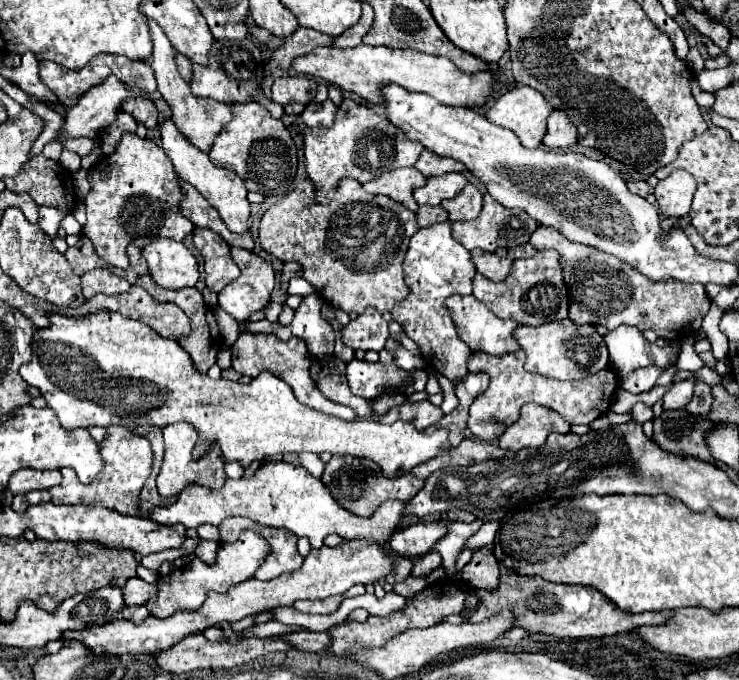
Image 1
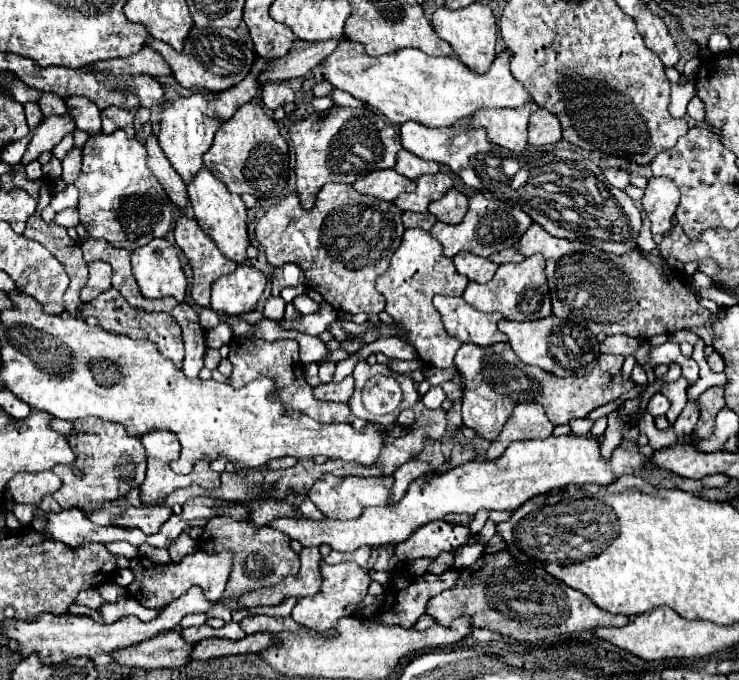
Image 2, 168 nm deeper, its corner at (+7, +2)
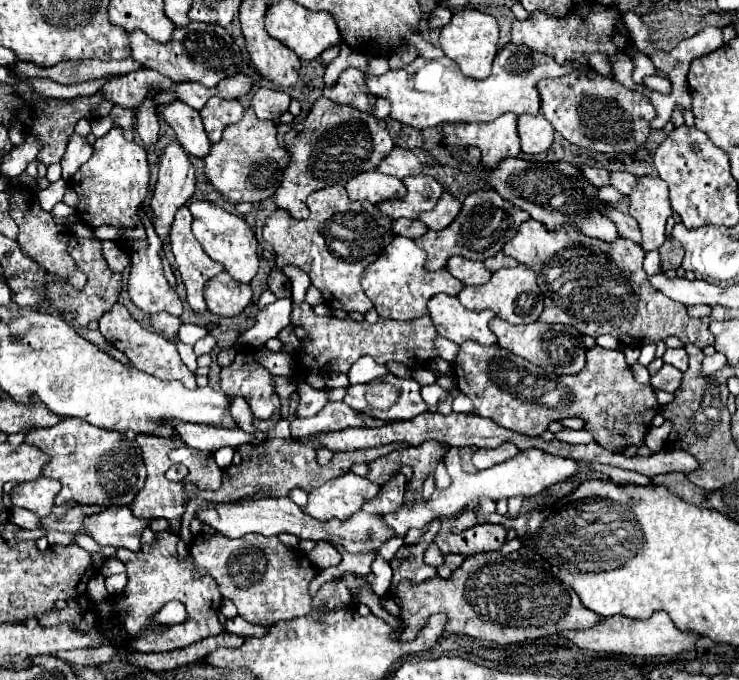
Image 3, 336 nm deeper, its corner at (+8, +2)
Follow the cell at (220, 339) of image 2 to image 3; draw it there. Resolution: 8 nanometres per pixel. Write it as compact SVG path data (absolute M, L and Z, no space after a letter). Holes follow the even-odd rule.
M204 336L204 338L200 338L200 340L194 344L194 352L196 352L196 356L202 356L202 354L212 352L214 344L216 344L216 340L214 340L212 336Z

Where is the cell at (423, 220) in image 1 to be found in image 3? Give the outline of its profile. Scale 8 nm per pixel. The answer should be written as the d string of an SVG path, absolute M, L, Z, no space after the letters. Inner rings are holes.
M400 218L400 220L396 220L394 222L394 226L392 226L392 230L394 230L394 234L398 234L398 236L406 236L406 238L418 238L418 236L422 236L422 234L426 234L426 226L422 224L422 222L418 222L418 220L408 220L408 218Z

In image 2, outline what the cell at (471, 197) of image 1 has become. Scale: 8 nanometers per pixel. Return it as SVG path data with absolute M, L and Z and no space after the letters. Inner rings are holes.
M451 188L443 198L439 198L429 206L429 212L445 224L459 224L467 214L467 206L469 206L469 198L461 194L457 188Z

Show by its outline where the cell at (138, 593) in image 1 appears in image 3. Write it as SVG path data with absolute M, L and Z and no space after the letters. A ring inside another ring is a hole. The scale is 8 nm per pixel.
M96 574L96 578L92 578L88 582L88 598L98 604L98 602L104 602L108 598L108 592L106 592L106 586L104 586L104 576L102 574Z

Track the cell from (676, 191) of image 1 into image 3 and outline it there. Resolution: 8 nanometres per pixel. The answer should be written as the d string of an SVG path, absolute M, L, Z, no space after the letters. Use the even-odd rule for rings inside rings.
M642 176L628 196L630 216L638 222L642 232L640 248L646 252L658 250L666 238L666 220L672 216L668 200L668 184L660 178Z

